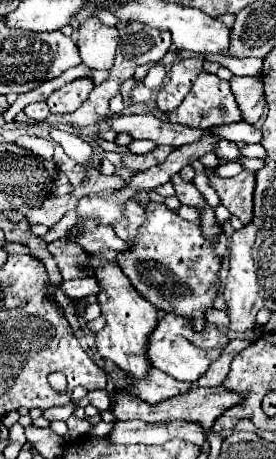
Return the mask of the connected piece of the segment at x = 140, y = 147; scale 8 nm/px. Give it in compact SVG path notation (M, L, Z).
M133 141L133 143L129 143L129 151L135 153L135 155L145 155L145 153L151 153L153 149L155 149L153 141Z

